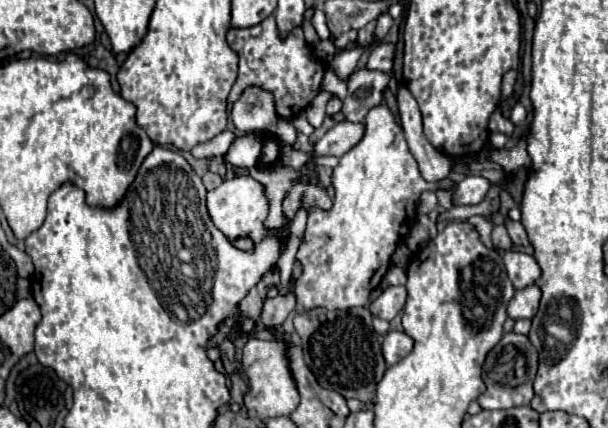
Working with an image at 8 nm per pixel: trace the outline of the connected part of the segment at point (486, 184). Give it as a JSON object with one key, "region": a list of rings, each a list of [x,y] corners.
{"region":[[[478,175],[464,177],[454,191],[454,203],[456,205],[476,205],[480,203],[490,189],[490,181]]]}

